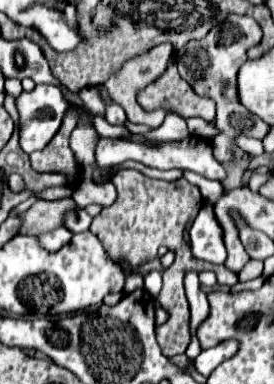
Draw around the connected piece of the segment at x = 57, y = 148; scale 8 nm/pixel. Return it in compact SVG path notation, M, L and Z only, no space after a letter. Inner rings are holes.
M70 110L62 122L62 128L66 128L66 132L62 132L62 128L60 128L58 134L54 136L54 140L44 150L30 154L32 168L36 172L62 172L62 174L70 176L70 184L80 182L80 166L76 164L76 158L68 146L70 134L76 128L77 123L78 113ZM70 116L72 116L74 124L70 124Z

